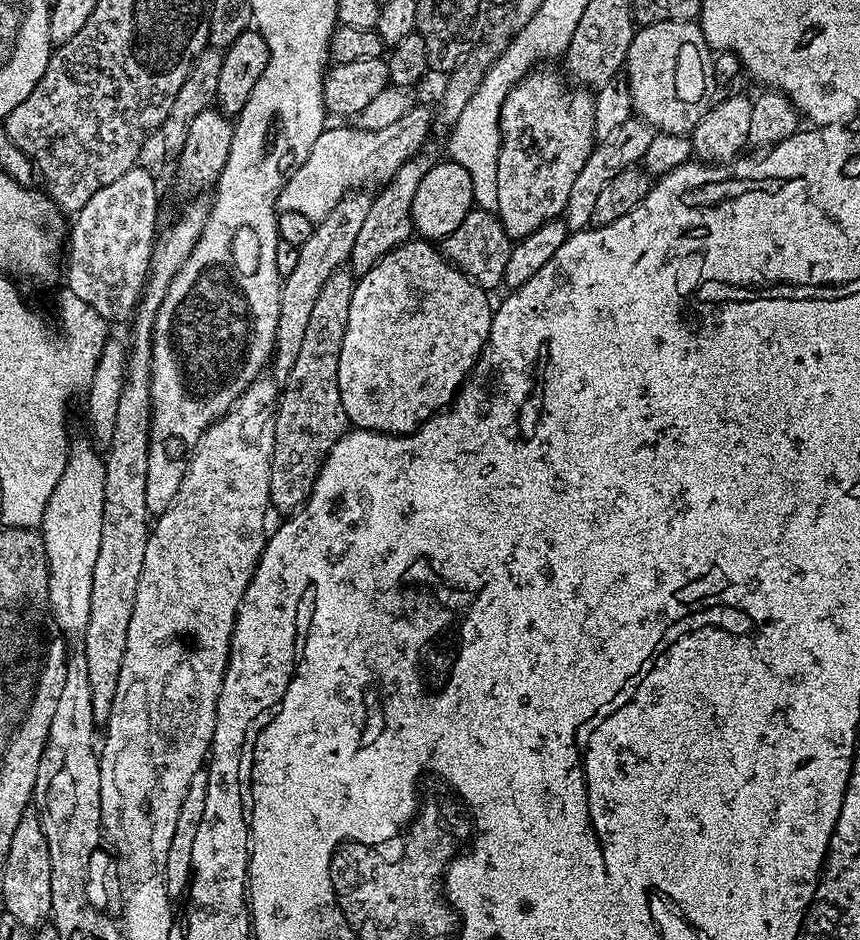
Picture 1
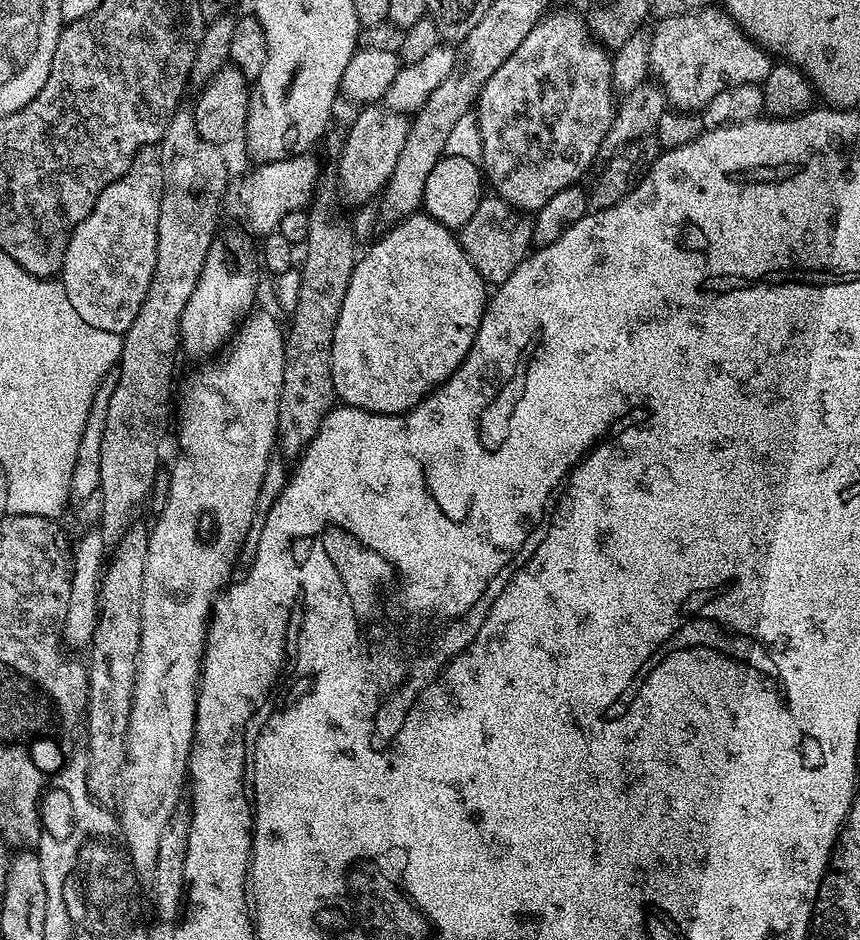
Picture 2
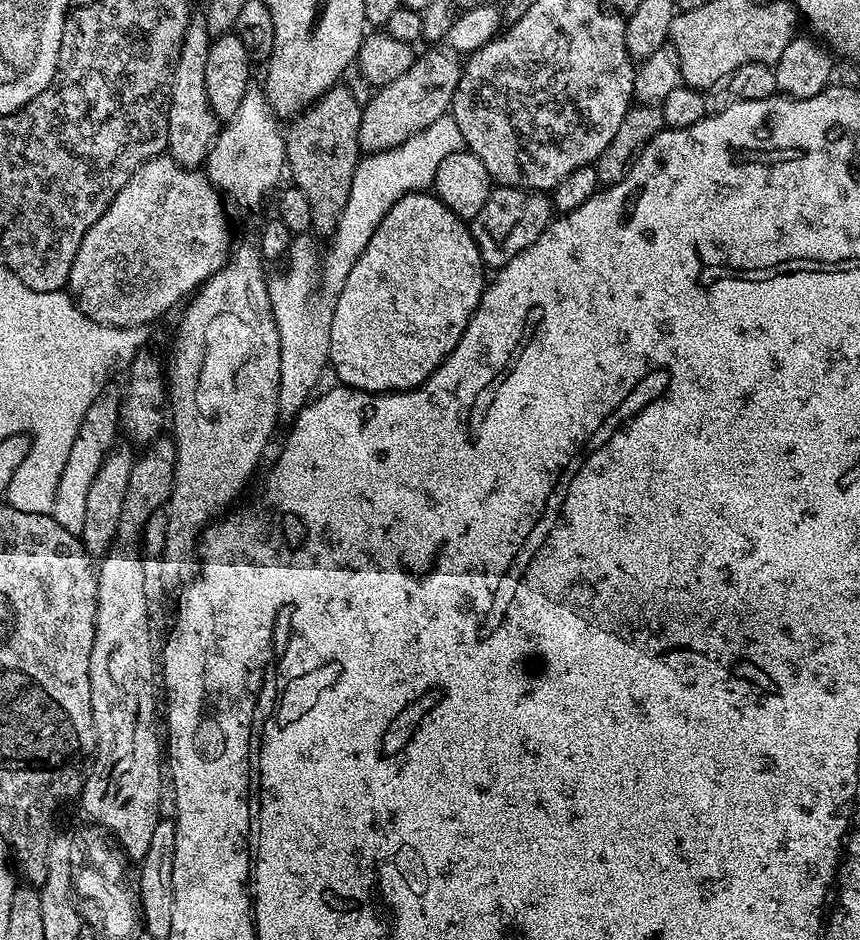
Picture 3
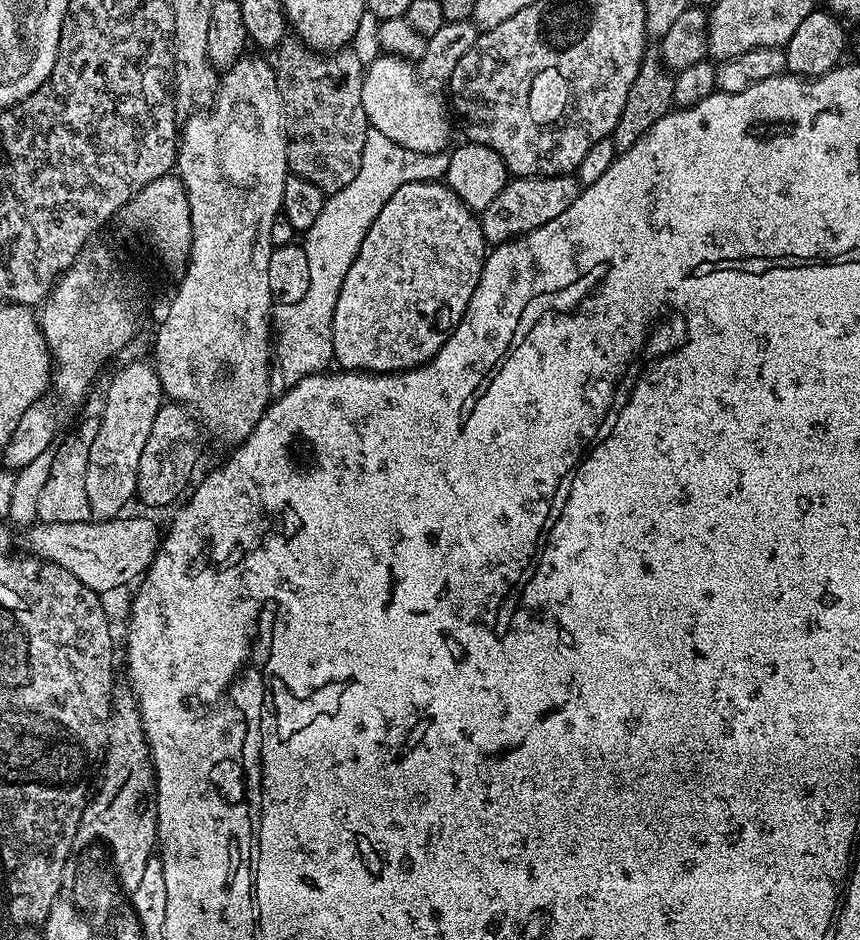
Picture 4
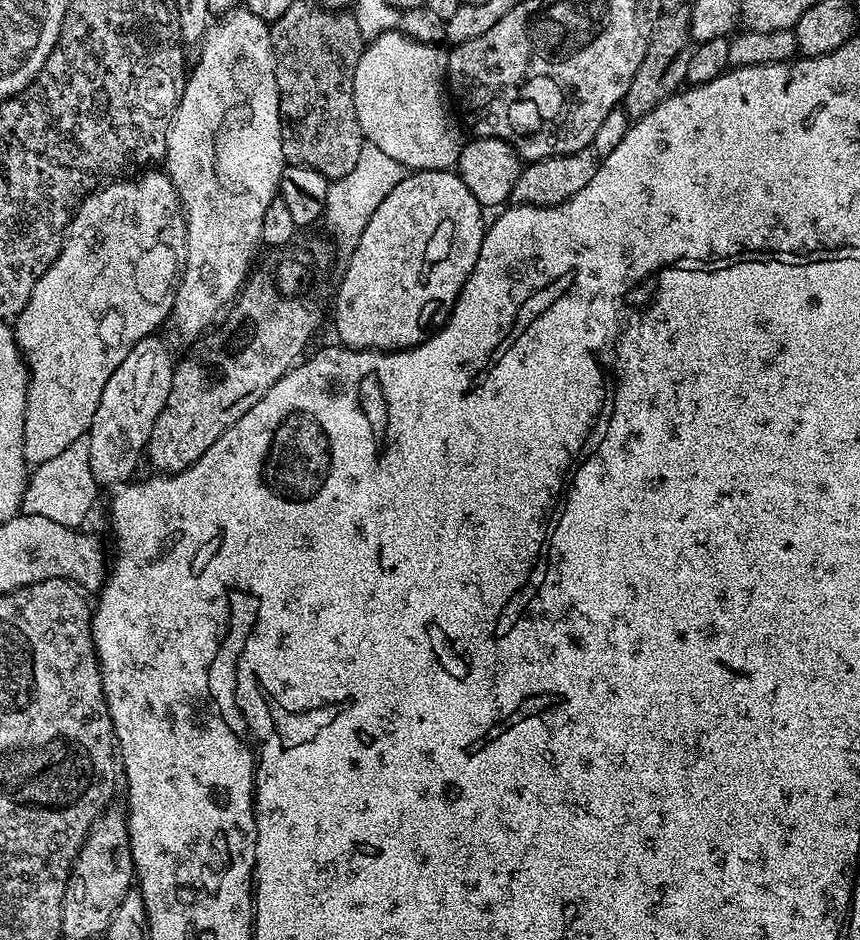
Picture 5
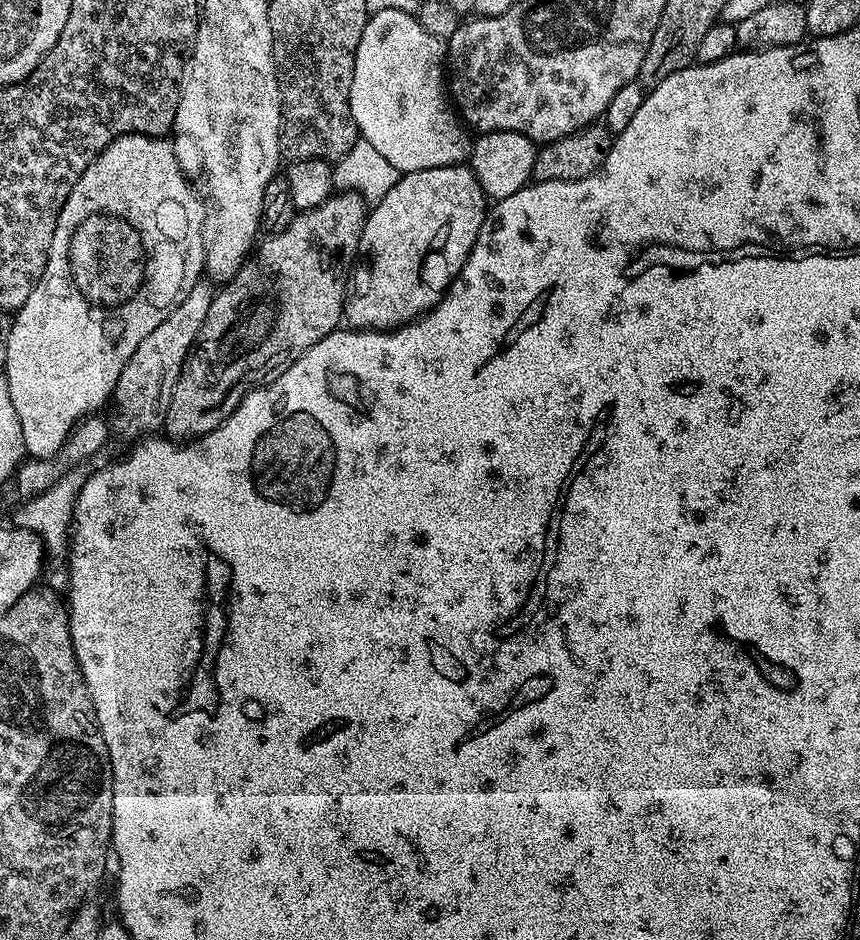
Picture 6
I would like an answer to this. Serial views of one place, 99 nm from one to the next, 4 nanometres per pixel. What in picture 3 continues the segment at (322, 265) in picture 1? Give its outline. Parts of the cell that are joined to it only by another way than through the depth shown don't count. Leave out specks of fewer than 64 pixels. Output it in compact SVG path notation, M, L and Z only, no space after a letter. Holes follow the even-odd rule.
M432 46L429 48L432 48L429 52L424 52L421 56L419 53L413 59L410 70L406 70L406 74L402 74L402 78L394 78L394 82L379 85L373 91L376 93L369 98L368 104L366 100L362 108L362 122L358 130L360 146L365 153L381 152L387 148L398 146L409 140L414 134L424 132L426 126L430 126L434 121L445 119L446 113L452 107L452 99L460 81L462 60L457 53L447 46Z

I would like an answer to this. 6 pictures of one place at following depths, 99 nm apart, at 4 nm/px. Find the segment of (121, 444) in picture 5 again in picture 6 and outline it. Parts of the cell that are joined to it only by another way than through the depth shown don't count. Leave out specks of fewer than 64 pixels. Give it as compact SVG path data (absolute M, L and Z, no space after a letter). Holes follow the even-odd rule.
M209 281L196 283L183 302L176 304L161 325L142 340L134 354L130 354L130 362L126 362L116 389L112 391L110 432L113 437L121 436L127 442L136 442L163 429L166 410L170 410L172 387L178 382L184 359L209 316L215 293Z

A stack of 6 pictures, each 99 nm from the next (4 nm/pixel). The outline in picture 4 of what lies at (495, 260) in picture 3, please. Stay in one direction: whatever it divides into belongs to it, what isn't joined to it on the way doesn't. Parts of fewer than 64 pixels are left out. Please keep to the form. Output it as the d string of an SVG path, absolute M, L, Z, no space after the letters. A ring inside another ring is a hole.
M572 174L559 176L517 176L509 179L503 190L486 206L484 212L479 213L480 229L485 241L489 245L504 244L508 240L515 240L517 236L524 236L530 230L538 230L538 226L546 226L546 222L554 222L570 202L578 198L581 183Z

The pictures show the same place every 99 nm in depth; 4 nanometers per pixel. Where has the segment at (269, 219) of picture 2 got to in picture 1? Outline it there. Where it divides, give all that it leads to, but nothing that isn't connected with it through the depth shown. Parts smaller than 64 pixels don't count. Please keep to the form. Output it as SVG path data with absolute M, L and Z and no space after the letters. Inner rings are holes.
M420 106L412 107L391 126L373 132L366 132L358 126L325 127L324 132L318 134L318 142L310 146L306 162L302 162L302 166L292 171L292 175L280 187L280 196L276 199L277 209L280 212L298 210L298 214L319 222L348 193L367 189L367 184L384 185L410 157L427 145L424 143L428 140L428 131L431 133L433 128L433 113Z

